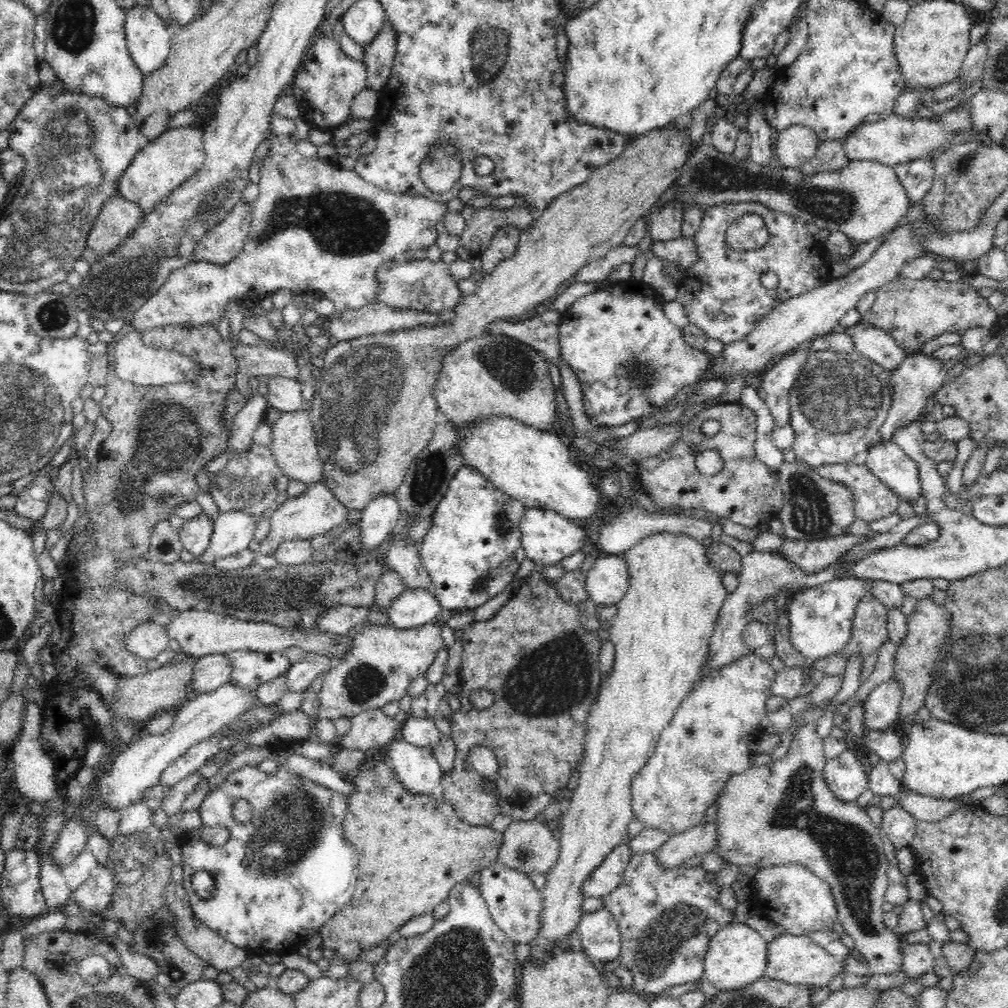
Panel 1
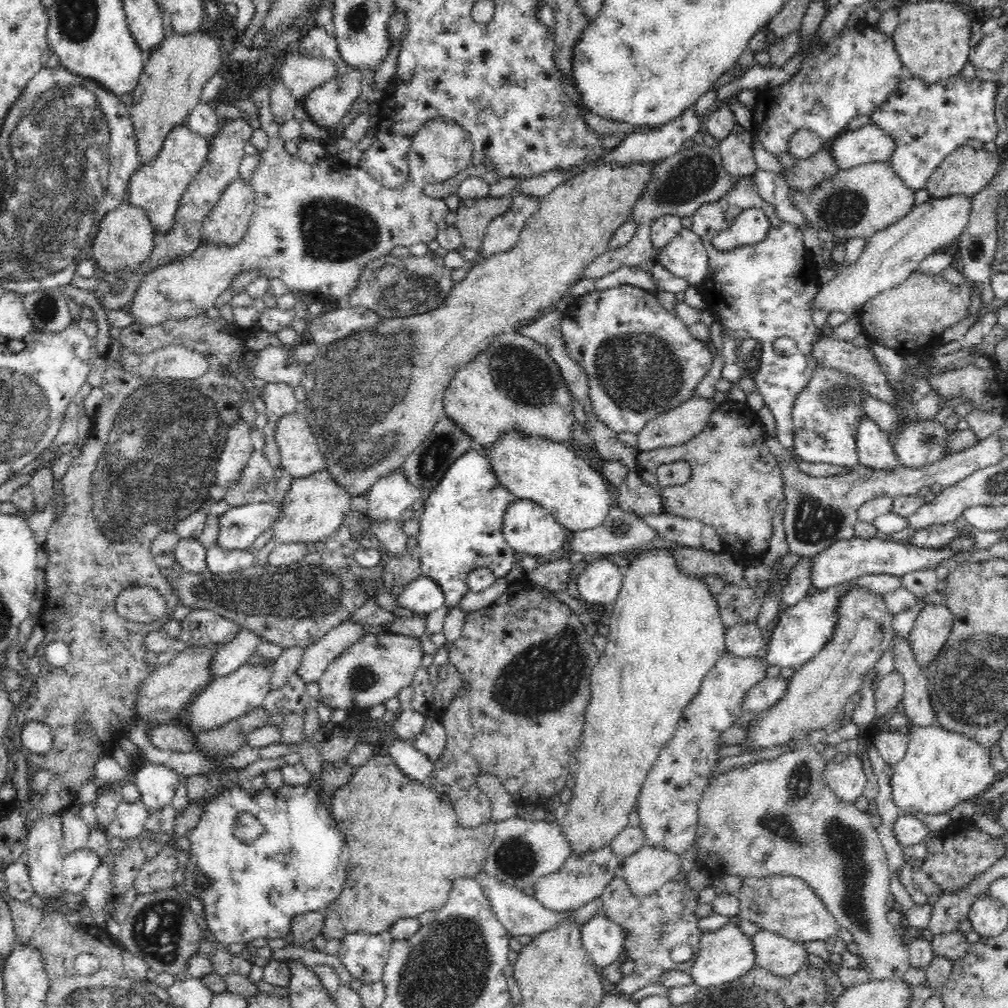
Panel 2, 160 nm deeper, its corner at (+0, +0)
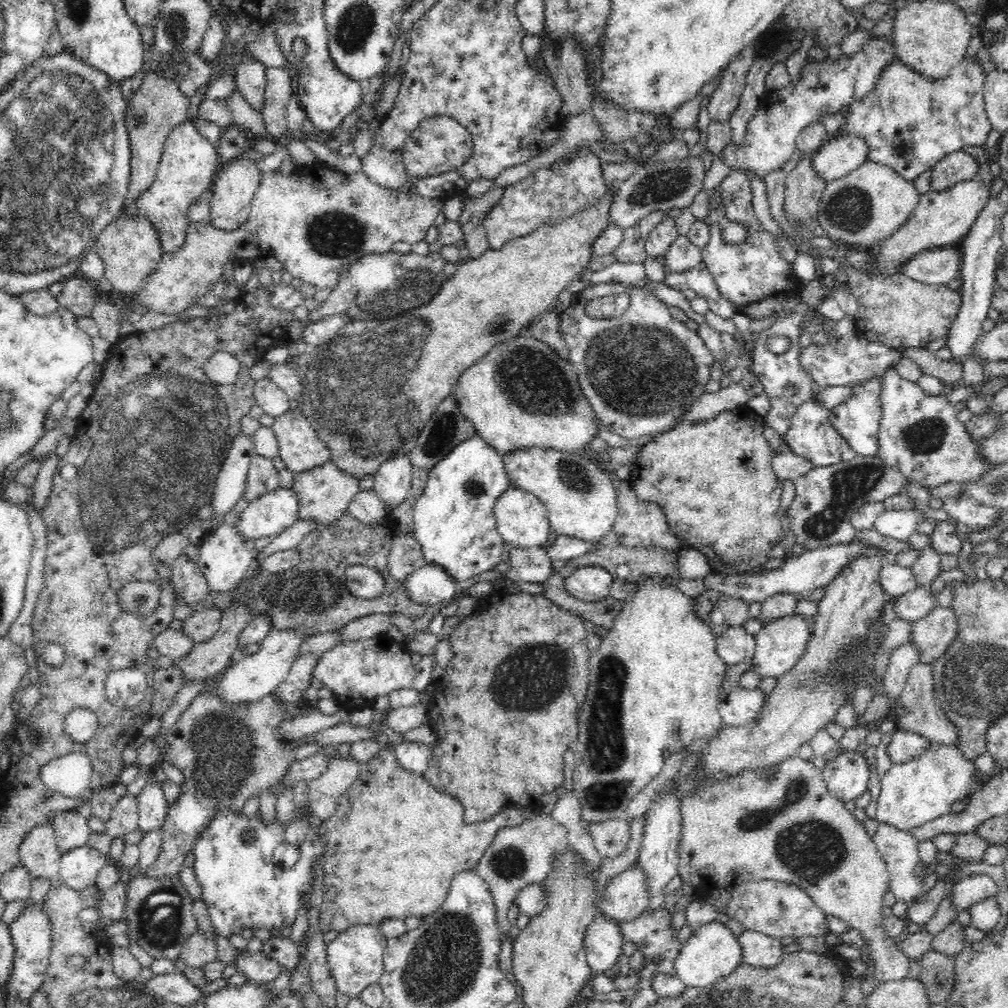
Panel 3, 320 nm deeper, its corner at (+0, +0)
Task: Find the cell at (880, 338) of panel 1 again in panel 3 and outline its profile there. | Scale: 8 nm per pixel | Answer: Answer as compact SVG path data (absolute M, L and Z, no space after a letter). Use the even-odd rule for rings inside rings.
M888 368L882 378L882 418L878 433L878 457L892 468L897 468L911 482L928 490L946 482L974 482L995 465L991 464L978 449L979 444L970 437L964 423L958 420L958 412L948 399L948 391L928 395L916 382L909 382Z

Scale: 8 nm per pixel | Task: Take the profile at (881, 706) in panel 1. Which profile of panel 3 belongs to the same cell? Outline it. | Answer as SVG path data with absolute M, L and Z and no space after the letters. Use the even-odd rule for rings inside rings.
M912 641L902 644L892 652L883 678L883 688L888 698L898 701L906 687L910 671L919 663L921 663L921 653Z

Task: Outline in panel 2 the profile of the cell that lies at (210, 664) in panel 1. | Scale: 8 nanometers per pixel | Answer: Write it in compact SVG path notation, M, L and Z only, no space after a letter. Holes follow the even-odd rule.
M241 627L238 634L216 653L216 657L211 663L213 678L228 676L228 674L238 671L238 668L257 652L261 639L261 636L254 631Z

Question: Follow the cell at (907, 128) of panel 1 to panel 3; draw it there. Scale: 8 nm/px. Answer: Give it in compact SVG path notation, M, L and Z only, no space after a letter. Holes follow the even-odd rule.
M840 136L827 139L822 143L822 146L810 154L814 171L818 174L818 177L822 177L826 183L830 183L834 180L839 180L848 173L857 170L861 164L864 164L867 160L868 145L866 141L860 136Z

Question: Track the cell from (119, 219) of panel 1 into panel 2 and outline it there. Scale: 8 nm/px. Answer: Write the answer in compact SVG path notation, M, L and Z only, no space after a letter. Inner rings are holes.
M126 202L106 214L98 229L88 260L95 260L96 267L100 267L107 274L120 272L120 270L138 270L150 259L156 233L142 208L134 207Z

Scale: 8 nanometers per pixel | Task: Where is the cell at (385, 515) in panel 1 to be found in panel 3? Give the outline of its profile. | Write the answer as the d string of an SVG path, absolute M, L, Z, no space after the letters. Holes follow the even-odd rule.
M405 454L391 457L375 472L373 487L384 504L395 508L406 500L412 486L412 467L409 454Z

